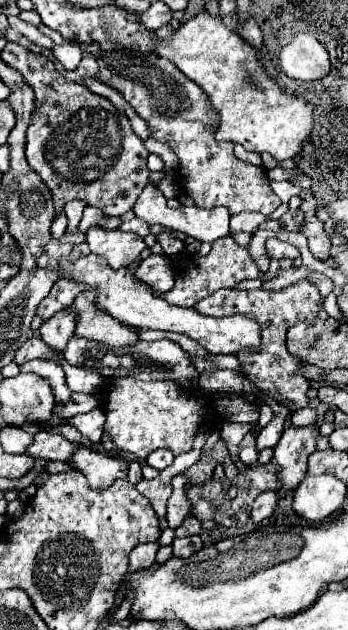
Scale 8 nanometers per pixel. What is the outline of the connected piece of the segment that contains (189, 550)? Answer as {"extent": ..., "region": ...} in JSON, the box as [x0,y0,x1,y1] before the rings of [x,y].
{"extent":[172,535,202,557],"region":[[[188,535],[188,537],[174,537],[172,541],[174,547],[174,555],[176,557],[190,557],[192,553],[196,553],[198,549],[202,549],[202,539],[198,535]]]}

